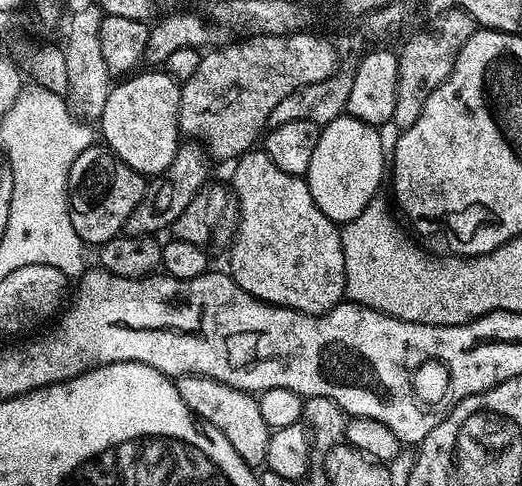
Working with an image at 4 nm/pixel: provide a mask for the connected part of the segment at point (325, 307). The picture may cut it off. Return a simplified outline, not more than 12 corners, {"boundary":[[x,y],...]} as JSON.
{"boundary":[[264,148],[236,158],[229,276],[269,305],[346,300],[338,222]]}

